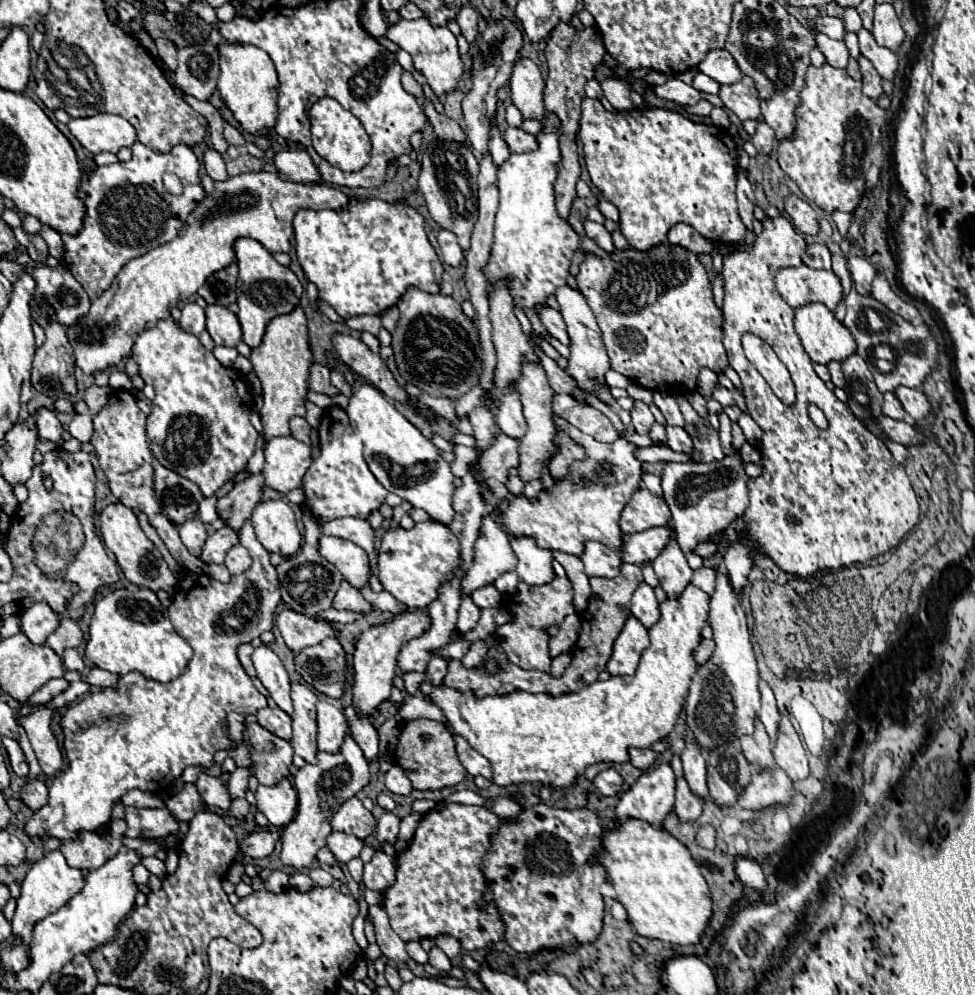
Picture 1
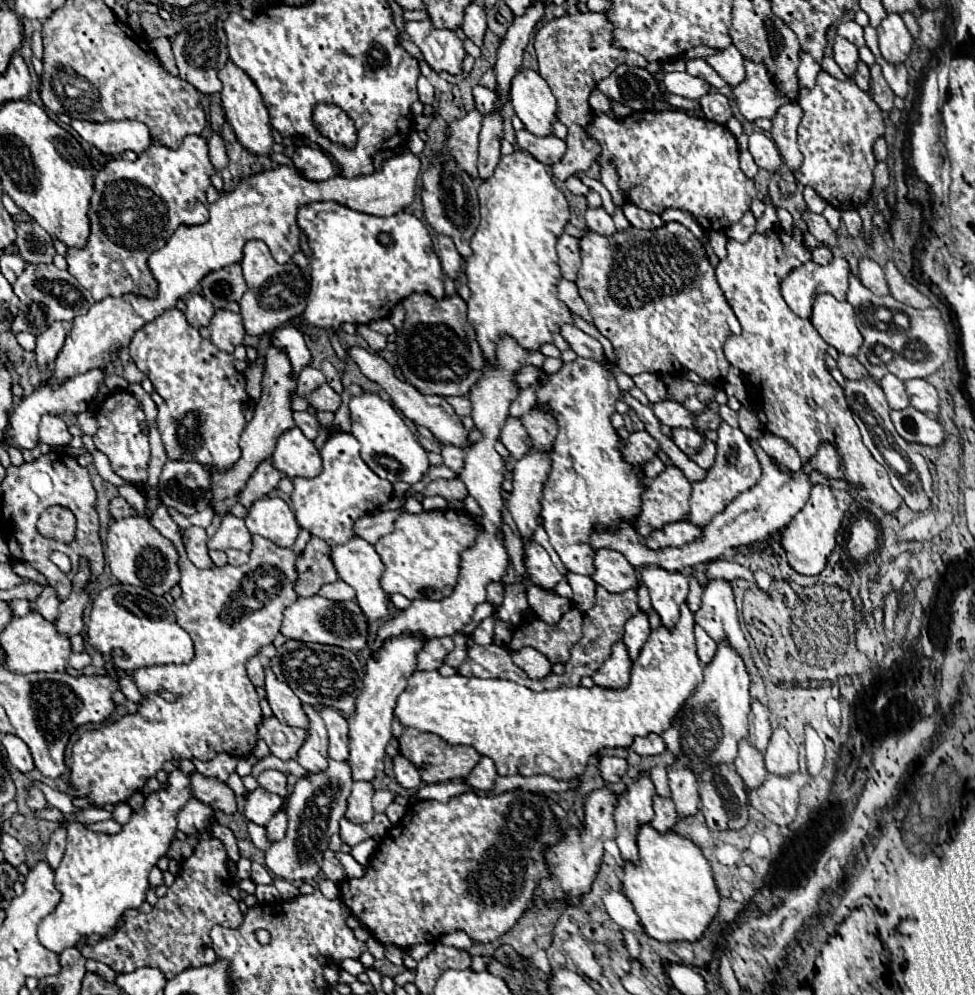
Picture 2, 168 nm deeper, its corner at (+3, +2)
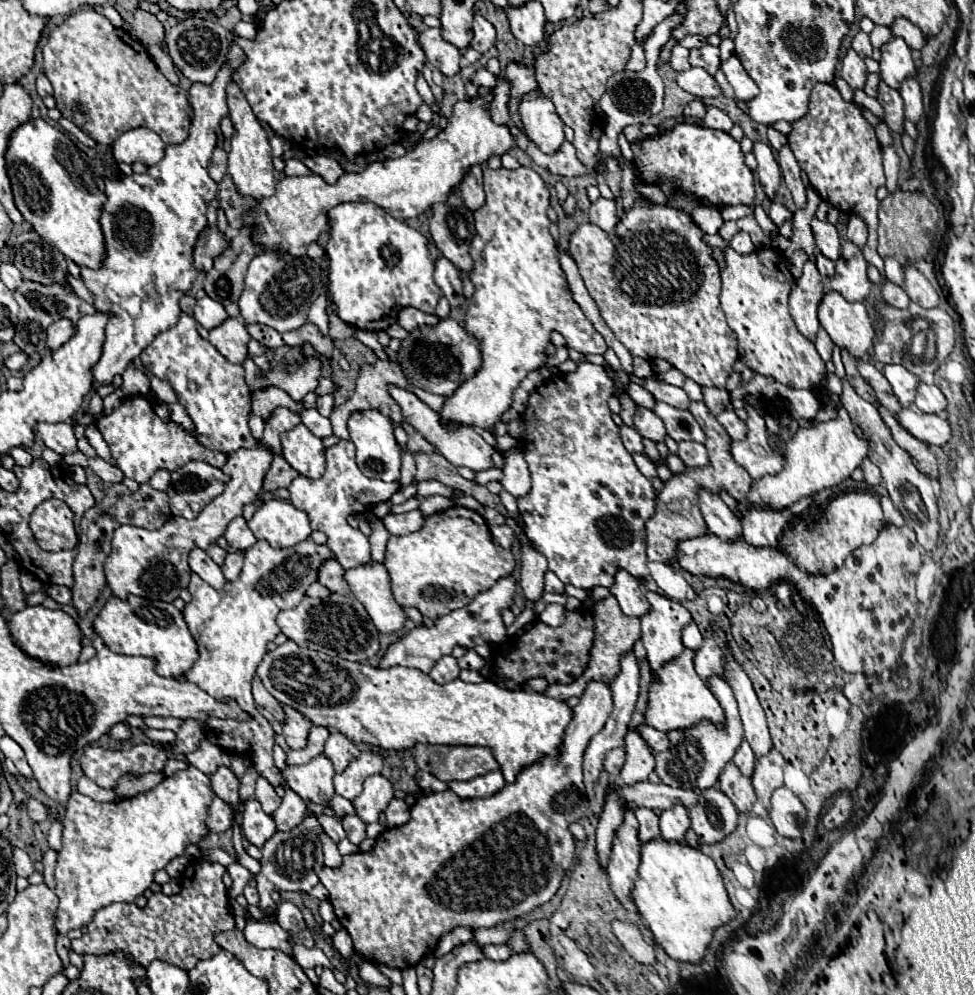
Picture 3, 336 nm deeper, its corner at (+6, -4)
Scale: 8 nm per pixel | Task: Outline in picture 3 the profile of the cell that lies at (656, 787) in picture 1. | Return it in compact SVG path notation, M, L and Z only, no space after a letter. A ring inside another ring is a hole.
M629 810L625 814L621 828L617 830L617 838L613 842L613 852L611 852L609 866L607 866L609 886L617 900L631 900L633 882L637 880L639 850L641 850L637 828L639 828L637 818Z

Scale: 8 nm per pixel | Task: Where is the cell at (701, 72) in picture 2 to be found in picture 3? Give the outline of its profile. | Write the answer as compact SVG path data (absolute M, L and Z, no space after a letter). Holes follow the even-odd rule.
M703 44L701 48L691 48L689 50L689 64L691 66L701 66L709 74L715 74L717 66L719 66L719 46Z

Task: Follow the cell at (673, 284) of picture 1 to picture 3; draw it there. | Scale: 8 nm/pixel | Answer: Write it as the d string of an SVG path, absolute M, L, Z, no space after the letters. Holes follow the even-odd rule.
M637 194L631 212L625 212L615 226L615 242L611 234L587 222L571 236L569 254L577 262L581 278L595 298L603 320L633 356L645 360L665 358L673 368L687 374L699 386L723 388L739 352L737 338L727 326L727 320L723 320L719 306L721 268L711 256L711 246L703 238L705 232L687 212L667 204L655 204Z

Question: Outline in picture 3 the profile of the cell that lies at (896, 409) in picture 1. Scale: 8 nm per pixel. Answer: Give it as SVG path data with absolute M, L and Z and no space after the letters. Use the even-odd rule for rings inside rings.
M887 364L883 374L889 380L889 384L893 386L893 392L899 398L899 402L905 408L909 408L913 404L913 398L915 398L915 392L917 392L917 384L921 382L921 378L917 374L911 374L901 364Z

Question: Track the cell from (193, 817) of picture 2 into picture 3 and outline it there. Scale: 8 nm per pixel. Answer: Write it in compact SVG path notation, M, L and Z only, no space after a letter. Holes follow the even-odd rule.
M215 798L209 808L209 816L207 816L205 824L211 834L225 832L229 826L233 826L233 806L223 802L221 798Z

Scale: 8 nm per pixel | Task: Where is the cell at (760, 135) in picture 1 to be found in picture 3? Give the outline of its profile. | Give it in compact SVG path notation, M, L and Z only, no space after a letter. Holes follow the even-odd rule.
M755 142L753 154L755 154L757 162L759 162L757 174L759 174L761 186L763 186L765 194L767 194L767 198L773 200L773 196L777 194L779 184L781 184L781 170L779 170L779 164L775 160L775 154L767 144L761 144L761 142Z

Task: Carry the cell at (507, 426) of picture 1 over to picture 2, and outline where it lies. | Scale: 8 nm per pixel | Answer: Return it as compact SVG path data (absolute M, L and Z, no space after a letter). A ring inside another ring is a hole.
M508 418L502 432L500 432L502 444L510 450L512 458L522 458L530 448L530 438L526 428L522 428L522 422L518 418Z

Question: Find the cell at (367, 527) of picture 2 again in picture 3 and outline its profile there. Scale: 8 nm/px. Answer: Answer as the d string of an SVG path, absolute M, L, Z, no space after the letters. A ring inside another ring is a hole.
M417 508L413 512L407 512L407 514L387 514L385 516L385 526L389 530L389 534L395 534L395 536L401 536L401 534L411 534L415 530L421 530L425 522L425 514Z

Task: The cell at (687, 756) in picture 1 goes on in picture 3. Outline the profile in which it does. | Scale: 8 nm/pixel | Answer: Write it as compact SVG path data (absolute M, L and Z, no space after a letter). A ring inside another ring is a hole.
M681 804L673 806L671 810L663 810L659 816L659 830L665 842L681 842L689 826L691 826L689 812Z

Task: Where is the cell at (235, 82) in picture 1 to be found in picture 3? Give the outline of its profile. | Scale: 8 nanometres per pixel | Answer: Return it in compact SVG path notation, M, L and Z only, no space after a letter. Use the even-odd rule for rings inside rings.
M231 82L227 86L227 104L229 104L229 118L235 128L235 132L231 136L231 152L229 152L227 172L231 174L231 178L237 186L237 192L241 196L251 196L257 200L275 194L275 168L271 162L273 154L271 154L267 132L263 130L263 126L255 118L249 102L245 100L241 88L235 82Z

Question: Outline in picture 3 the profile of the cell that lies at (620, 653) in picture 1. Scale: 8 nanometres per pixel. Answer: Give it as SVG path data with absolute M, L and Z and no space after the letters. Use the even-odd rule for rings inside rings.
M589 682L585 694L581 696L579 704L573 708L573 718L567 724L563 742L559 746L559 754L555 756L543 756L539 762L533 762L531 766L523 768L517 776L517 780L513 784L505 784L503 790L499 790L499 794L493 794L491 798L475 798L475 800L467 800L467 798L459 798L457 794L451 794L451 790L445 792L431 792L429 796L419 798L413 808L411 808L411 820L403 826L395 826L395 828L385 828L379 838L375 840L375 846L369 852L355 852L349 856L343 856L343 862L339 868L329 868L323 866L323 870L319 872L319 880L321 884L329 890L329 900L333 904L333 910L337 914L337 920L341 922L341 926L349 932L351 940L353 940L353 948L355 952L367 960L367 962L375 962L375 964L385 964L385 966L393 966L393 968L407 968L407 966L415 966L419 964L425 956L433 954L437 948L437 942L441 936L445 936L447 932L451 932L457 926L469 926L469 928L491 928L499 922L523 916L533 912L537 906L549 902L561 880L565 878L565 872L571 868L573 858L575 858L575 840L569 832L569 826L577 820L581 820L587 812L587 798L585 798L585 786L583 786L583 770L581 770L581 762L583 762L583 752L587 748L587 742L605 726L605 720L609 718L613 708L613 698L611 698L611 688L603 682Z

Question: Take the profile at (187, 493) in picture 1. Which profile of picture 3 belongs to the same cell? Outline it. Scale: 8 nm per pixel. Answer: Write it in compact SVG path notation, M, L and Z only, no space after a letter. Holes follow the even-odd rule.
M191 460L177 472L171 472L171 484L167 488L171 514L195 518L203 506L225 490L227 482L229 476L221 468Z

